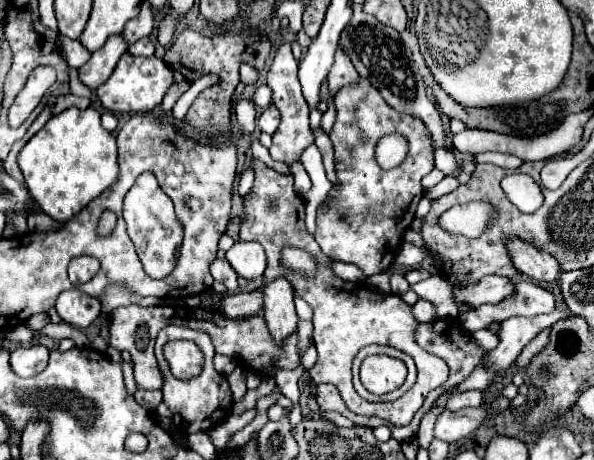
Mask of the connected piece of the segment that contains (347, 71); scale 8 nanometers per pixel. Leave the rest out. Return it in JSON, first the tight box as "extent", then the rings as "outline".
{"extent":[327,47,359,97],"outline":[[[339,47],[337,53],[335,53],[335,63],[333,63],[333,67],[331,67],[331,71],[329,71],[329,77],[327,77],[331,97],[333,97],[333,95],[339,91],[339,87],[343,87],[345,83],[357,81],[357,77],[359,77],[357,69],[353,67],[353,63],[351,63],[351,59],[345,55],[345,51]]]}

